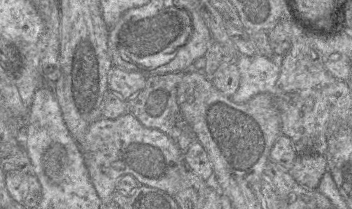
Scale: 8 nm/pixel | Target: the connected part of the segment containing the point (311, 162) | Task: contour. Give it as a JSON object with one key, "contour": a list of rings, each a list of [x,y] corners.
{"contour":[[[304,153],[296,157],[289,171],[301,186],[316,190],[327,169],[327,159],[325,155]]]}

